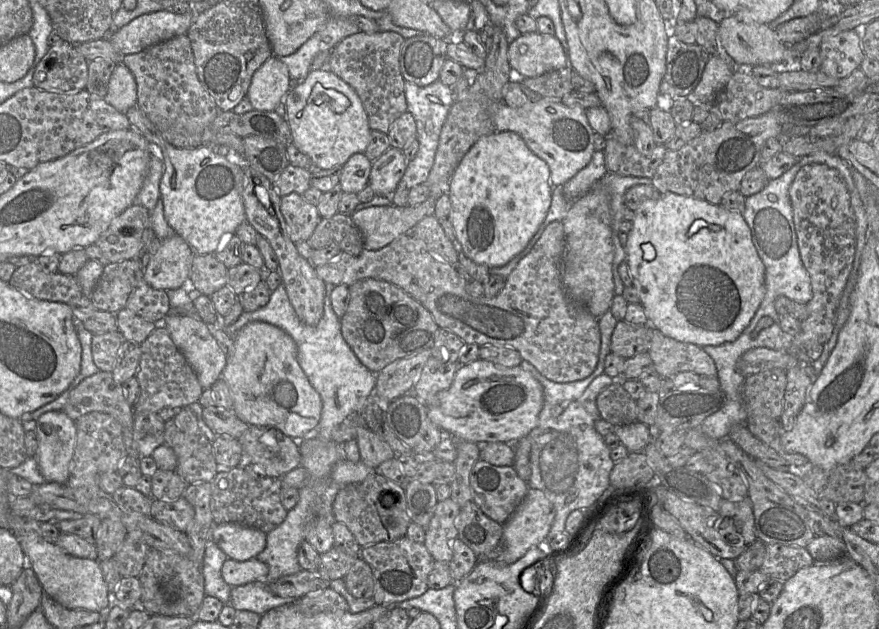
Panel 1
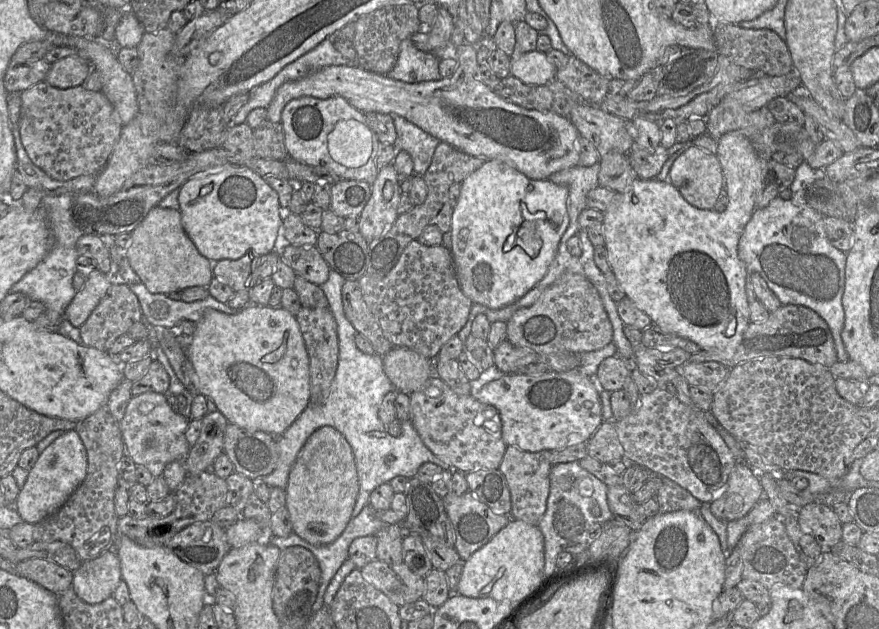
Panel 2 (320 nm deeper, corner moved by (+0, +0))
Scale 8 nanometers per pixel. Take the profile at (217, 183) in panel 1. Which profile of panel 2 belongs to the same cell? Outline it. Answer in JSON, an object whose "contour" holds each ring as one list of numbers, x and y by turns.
{"contour":[[218,166,198,172,180,187,178,201,180,205,182,226,186,234,192,240,198,251,212,262,225,259,237,260,245,254,262,256,278,249,281,245,283,219,287,216,287,212,285,212,284,209,288,209,288,207,282,208,279,203,278,193,265,181,264,177,247,167]]}

